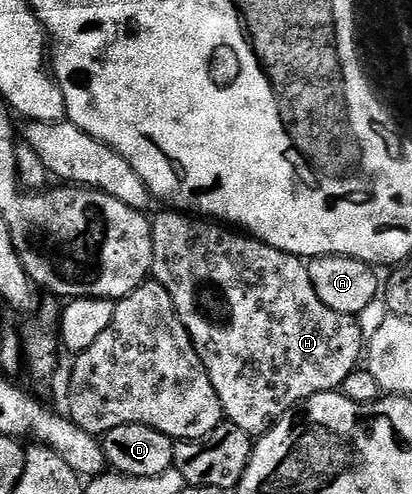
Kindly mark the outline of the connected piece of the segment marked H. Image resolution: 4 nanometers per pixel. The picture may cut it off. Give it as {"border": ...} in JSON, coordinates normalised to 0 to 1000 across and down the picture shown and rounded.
{"border":[[[449,429],[400,431],[410,433],[391,433],[383,441],[374,439],[369,443],[369,561],[386,575],[396,575],[396,583],[405,583],[434,648],[444,656],[444,664],[454,664],[468,700],[478,709],[478,719],[493,729],[493,745],[502,745],[502,761],[512,761],[512,777],[522,777],[522,794],[532,802],[536,834],[551,852],[580,866],[590,866],[590,874],[600,874],[607,883],[638,881],[699,830],[733,820],[767,798],[794,798],[816,791],[833,777],[833,769],[842,769],[842,761],[852,761],[852,753],[869,747],[874,733],[867,731],[874,725],[879,731],[881,725],[881,678],[874,656],[867,654],[859,638],[813,632],[813,623],[794,623],[794,615],[784,615],[784,607],[774,607],[774,599],[755,575],[750,540],[718,514],[699,514],[677,502],[653,498],[646,490],[633,490],[626,482],[597,478],[585,470],[568,470],[563,464],[549,462],[517,445],[490,445],[485,439],[461,437]]]}

